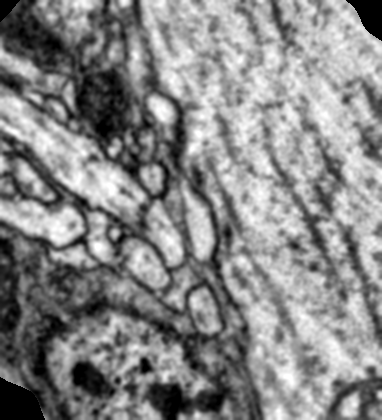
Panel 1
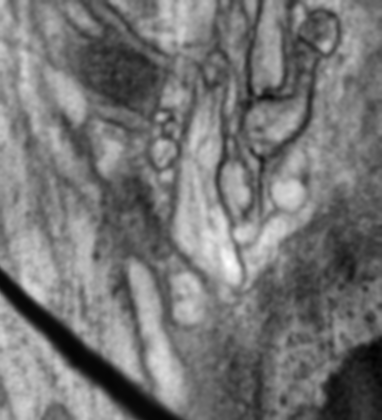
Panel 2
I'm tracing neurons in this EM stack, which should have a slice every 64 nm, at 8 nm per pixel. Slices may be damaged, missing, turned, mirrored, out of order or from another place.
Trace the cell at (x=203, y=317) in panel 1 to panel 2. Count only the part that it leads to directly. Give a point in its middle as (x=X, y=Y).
(x=189, y=299)

